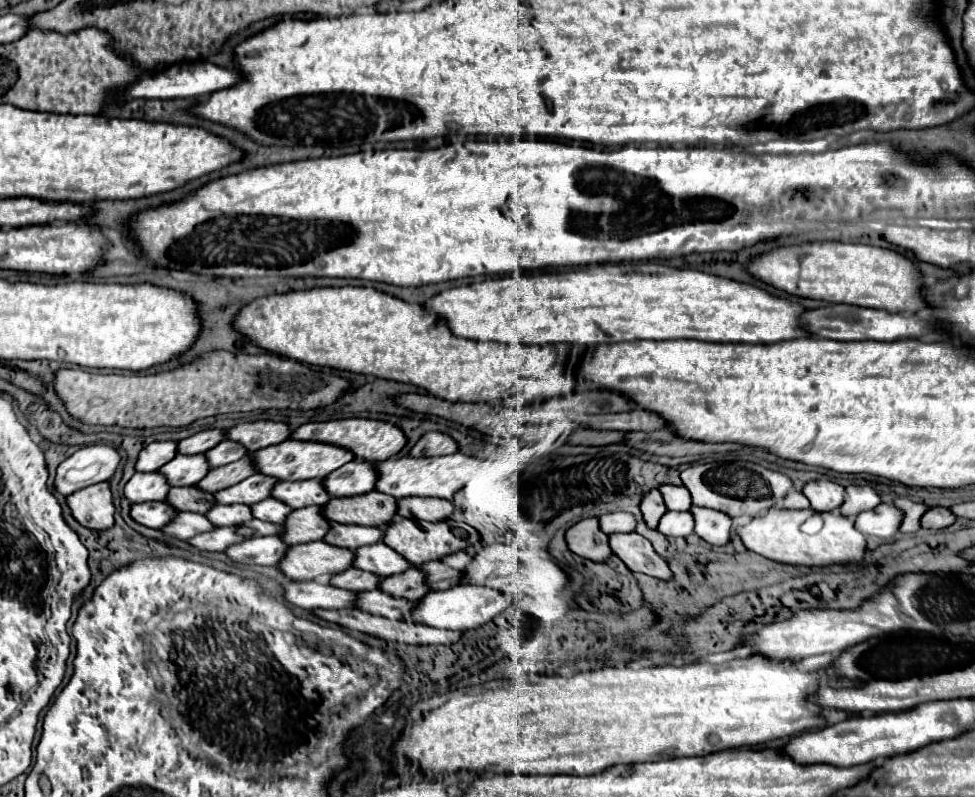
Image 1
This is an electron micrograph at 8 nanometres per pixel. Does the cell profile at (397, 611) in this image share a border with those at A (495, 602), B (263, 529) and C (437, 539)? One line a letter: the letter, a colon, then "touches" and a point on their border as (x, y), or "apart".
A: touches (408, 610)
B: apart
C: apart

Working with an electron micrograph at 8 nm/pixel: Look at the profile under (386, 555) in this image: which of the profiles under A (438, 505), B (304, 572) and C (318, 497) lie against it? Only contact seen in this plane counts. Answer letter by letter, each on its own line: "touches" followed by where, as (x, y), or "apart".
A: apart
B: touches (352, 558)
C: apart

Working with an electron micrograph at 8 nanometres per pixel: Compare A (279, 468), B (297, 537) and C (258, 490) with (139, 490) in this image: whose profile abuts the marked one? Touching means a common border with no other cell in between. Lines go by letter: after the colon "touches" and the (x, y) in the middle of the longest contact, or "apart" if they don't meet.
A: apart
B: apart
C: apart

